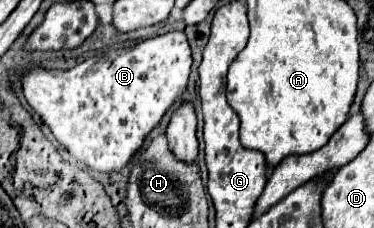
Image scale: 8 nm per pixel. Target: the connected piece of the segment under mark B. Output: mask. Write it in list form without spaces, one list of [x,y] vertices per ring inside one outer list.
[[[170,31],[134,47],[106,51],[100,57],[86,59],[74,69],[42,69],[34,67],[22,75],[22,91],[28,105],[44,119],[54,137],[70,151],[72,157],[96,171],[120,171],[140,149],[144,137],[160,123],[162,115],[182,101],[182,93],[190,75],[190,45],[182,31]]]

